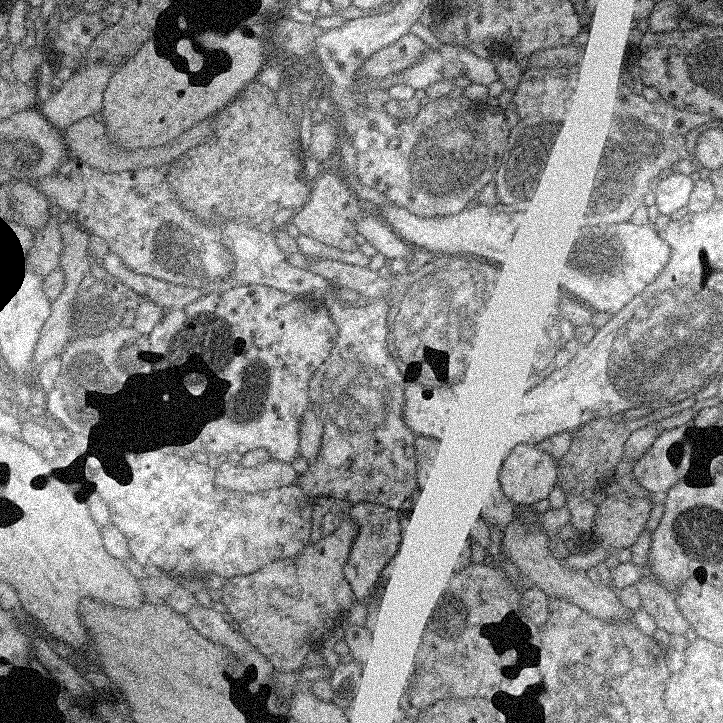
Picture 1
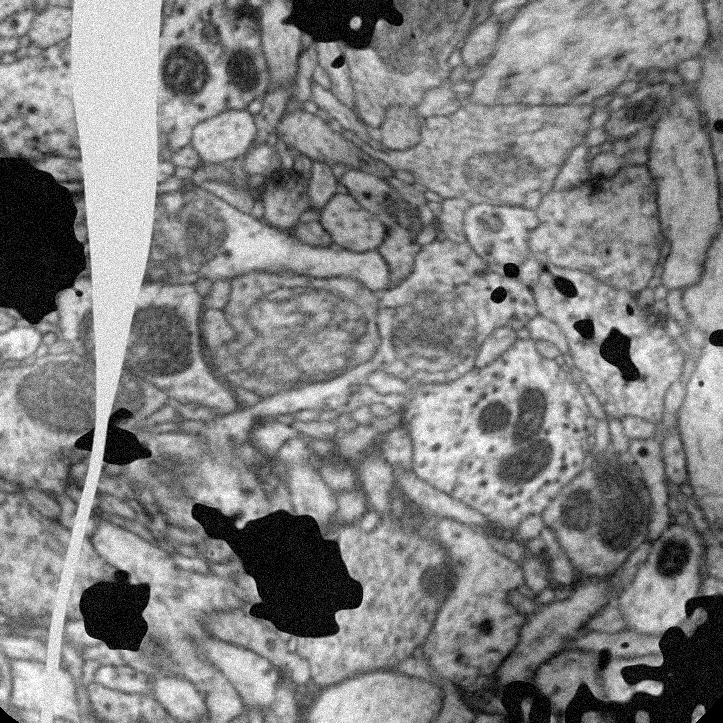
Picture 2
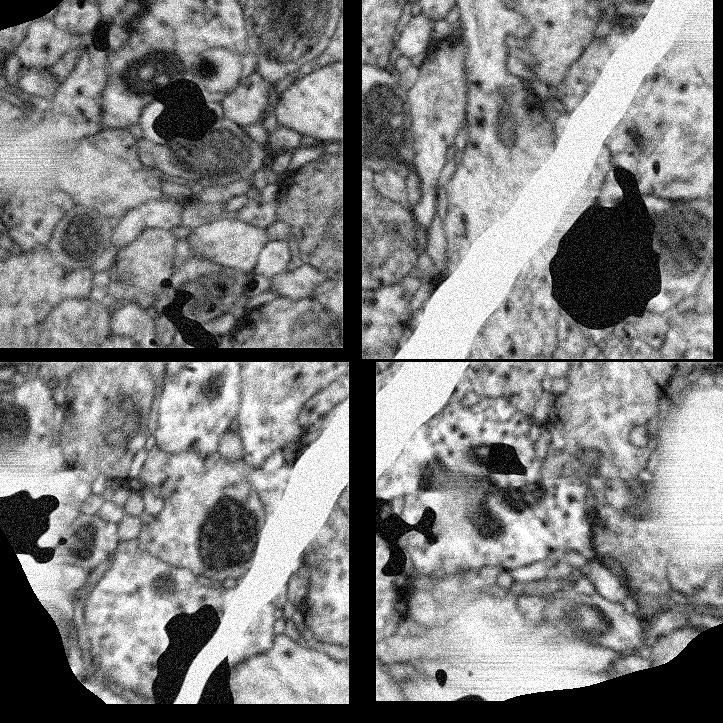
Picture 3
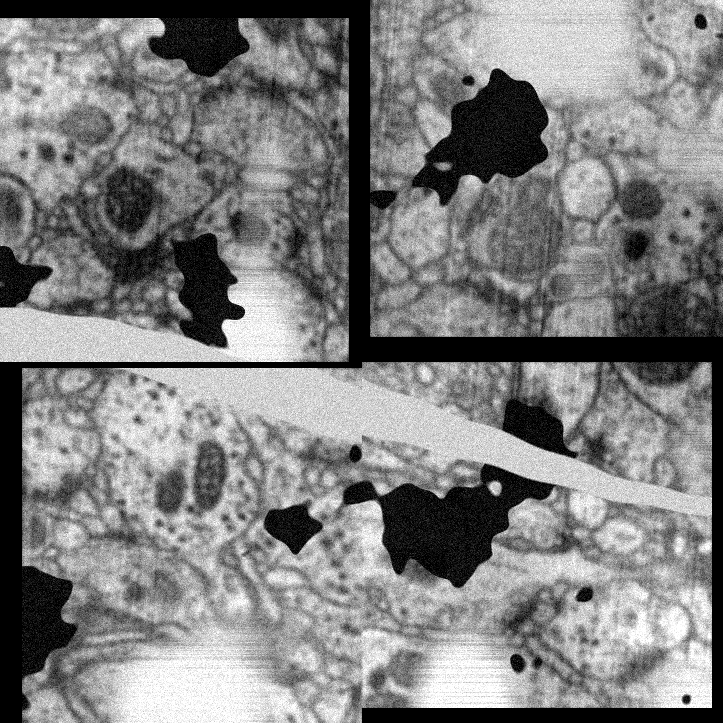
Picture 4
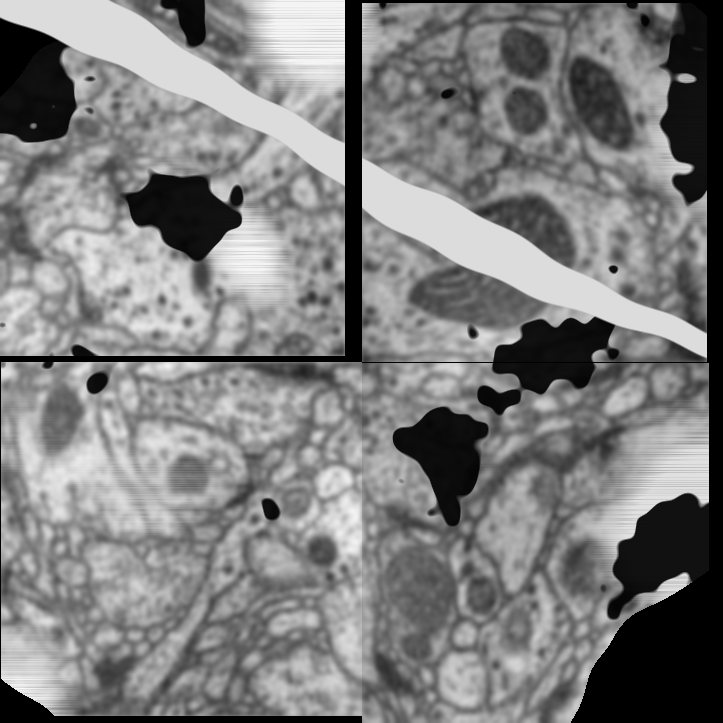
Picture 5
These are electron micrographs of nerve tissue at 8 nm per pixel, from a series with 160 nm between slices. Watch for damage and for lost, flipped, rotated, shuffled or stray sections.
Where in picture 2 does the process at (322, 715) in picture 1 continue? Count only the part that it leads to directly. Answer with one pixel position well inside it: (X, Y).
(689, 196)

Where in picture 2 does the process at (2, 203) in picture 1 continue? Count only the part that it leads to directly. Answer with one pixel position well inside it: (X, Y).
(569, 689)

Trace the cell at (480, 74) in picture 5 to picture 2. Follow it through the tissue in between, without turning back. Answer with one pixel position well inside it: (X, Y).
(165, 593)

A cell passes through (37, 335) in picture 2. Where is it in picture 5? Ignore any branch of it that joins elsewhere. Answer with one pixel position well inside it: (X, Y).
(627, 395)

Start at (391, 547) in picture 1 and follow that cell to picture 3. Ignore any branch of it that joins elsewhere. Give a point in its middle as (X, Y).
(202, 400)

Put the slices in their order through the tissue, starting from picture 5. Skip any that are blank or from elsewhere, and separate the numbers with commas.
5, 4, 3, 2, 1

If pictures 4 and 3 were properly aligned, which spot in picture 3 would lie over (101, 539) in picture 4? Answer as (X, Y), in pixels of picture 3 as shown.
(599, 559)

